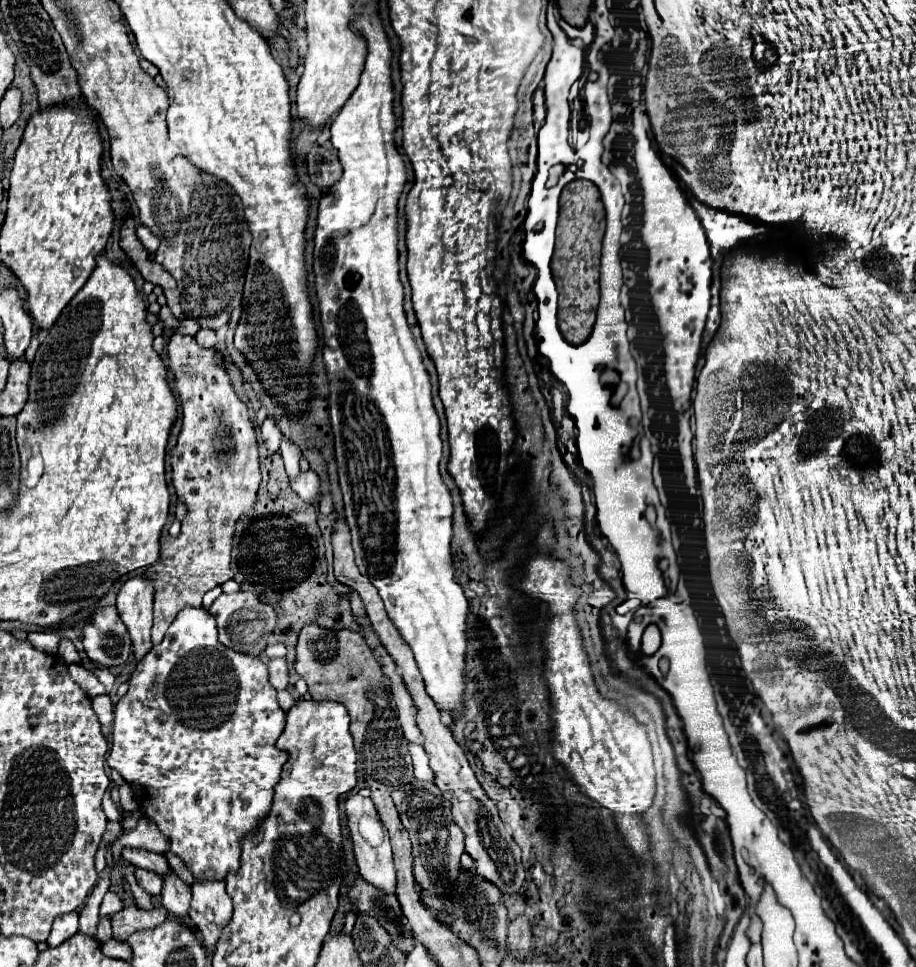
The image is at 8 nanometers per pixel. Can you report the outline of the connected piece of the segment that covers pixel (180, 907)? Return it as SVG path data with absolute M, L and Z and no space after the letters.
M178 875L164 879L162 887L162 905L170 911L172 917L184 919L190 911L190 885L186 885Z

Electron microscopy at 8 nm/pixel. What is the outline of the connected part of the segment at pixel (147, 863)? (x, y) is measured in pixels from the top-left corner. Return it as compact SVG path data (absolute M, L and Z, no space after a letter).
M126 847L122 851L122 857L126 861L130 861L132 865L142 867L142 869L150 869L150 871L162 875L162 877L172 873L166 857L160 855L160 853L152 853L152 851L146 851L146 849L130 849L130 847Z

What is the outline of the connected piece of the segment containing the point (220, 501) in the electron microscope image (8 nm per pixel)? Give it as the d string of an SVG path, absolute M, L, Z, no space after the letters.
M176 331L168 343L168 365L176 377L176 391L184 411L182 431L172 451L172 485L176 489L178 499L186 505L188 513L182 519L180 535L164 539L162 559L144 569L142 573L154 583L154 627L152 627L154 645L158 645L164 639L166 629L172 625L180 609L184 609L186 605L200 607L206 591L232 579L230 549L232 549L234 525L242 513L254 507L256 491L262 479L254 425L250 421L246 405L238 399L238 395L230 385L224 359L218 353L218 349L202 347L196 343L196 337L182 335Z

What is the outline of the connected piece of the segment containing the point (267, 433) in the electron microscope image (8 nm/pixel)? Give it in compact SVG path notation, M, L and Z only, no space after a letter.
M274 417L264 419L264 423L262 423L262 437L264 437L264 445L266 445L266 449L268 449L270 453L276 453L284 435L282 435L282 431L278 429Z

